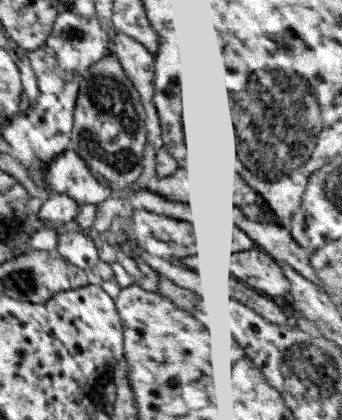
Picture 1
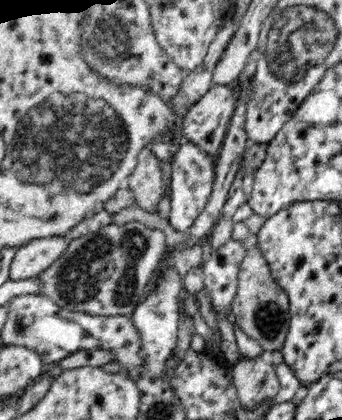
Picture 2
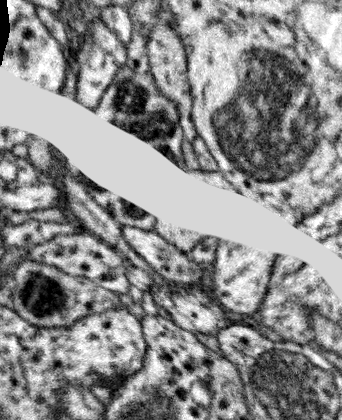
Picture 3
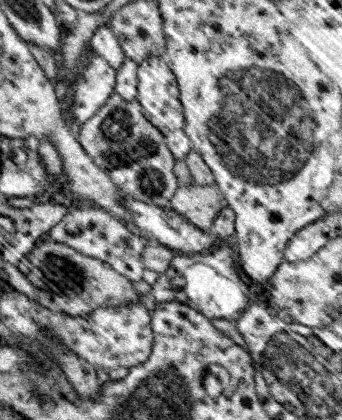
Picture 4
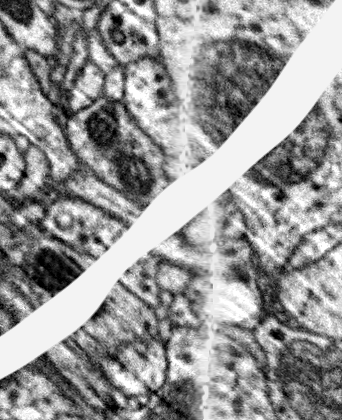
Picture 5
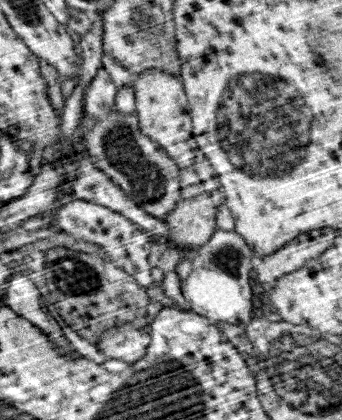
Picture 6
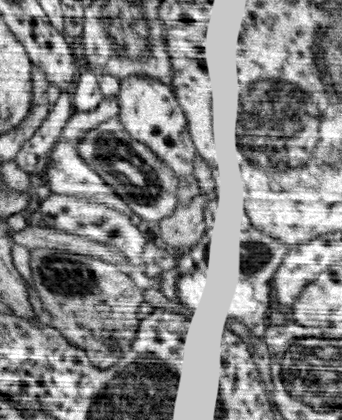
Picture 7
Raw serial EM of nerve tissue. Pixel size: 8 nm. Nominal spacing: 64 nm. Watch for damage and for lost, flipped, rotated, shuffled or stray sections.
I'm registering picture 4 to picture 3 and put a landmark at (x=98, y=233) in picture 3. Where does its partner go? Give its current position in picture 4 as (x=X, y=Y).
(x=112, y=213)

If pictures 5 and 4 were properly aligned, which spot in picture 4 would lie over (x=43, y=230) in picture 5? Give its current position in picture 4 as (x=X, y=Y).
(x=55, y=235)

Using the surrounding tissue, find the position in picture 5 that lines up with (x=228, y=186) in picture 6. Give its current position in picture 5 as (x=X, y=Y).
(x=238, y=190)

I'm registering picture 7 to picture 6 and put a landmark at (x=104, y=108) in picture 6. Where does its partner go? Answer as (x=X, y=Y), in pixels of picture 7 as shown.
(x=90, y=107)

